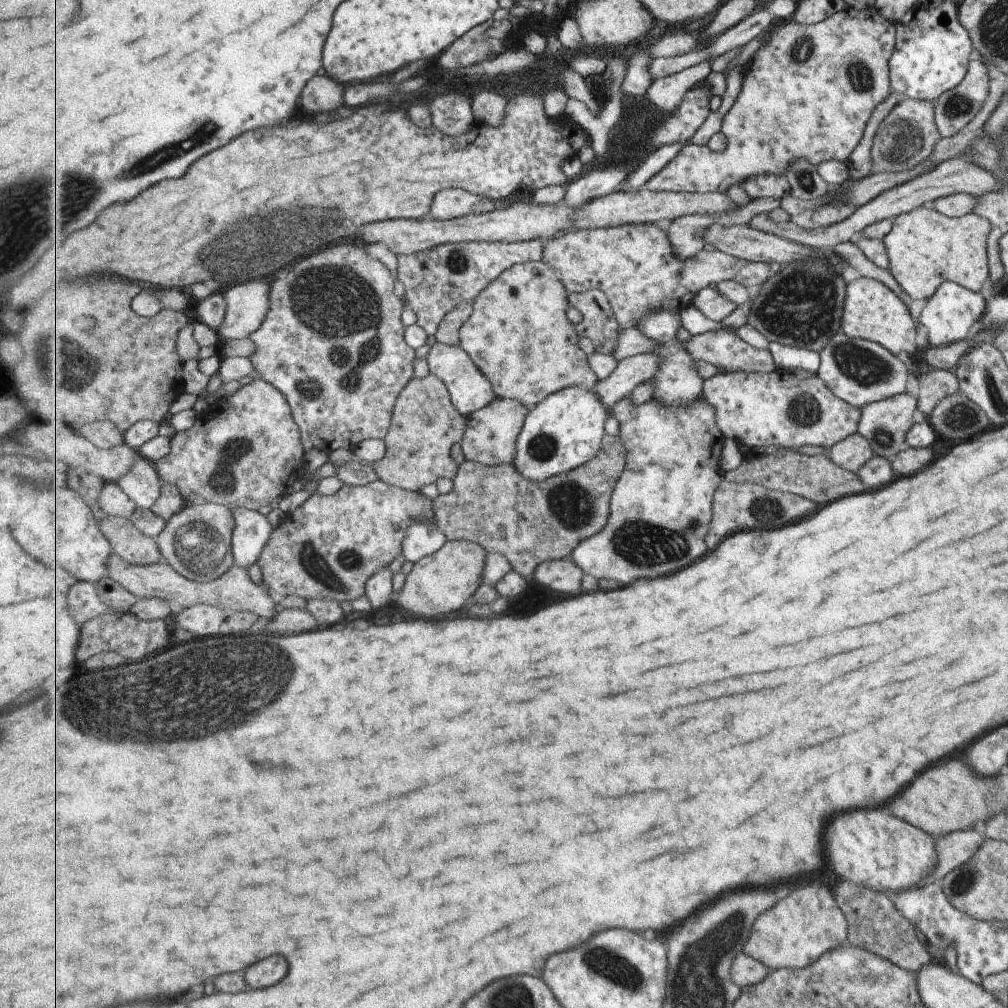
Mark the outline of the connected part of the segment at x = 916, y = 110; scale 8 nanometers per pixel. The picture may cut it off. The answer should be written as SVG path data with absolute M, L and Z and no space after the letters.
M900 98L879 126L872 142L874 153L871 158L875 166L888 173L911 172L923 160L929 158L935 143L940 139L934 123L934 103L928 100Z

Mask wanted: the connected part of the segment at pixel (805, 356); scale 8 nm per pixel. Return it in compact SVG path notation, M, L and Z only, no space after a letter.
M775 341L769 342L769 349L781 370L793 372L793 370L804 369L815 373L818 369L819 355L811 349L800 349Z

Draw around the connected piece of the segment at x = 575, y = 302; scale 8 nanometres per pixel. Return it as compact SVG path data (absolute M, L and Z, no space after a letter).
M590 289L586 293L570 293L569 298L572 306L577 307L584 316L581 322L575 324L575 330L577 330L579 337L590 339L595 352L613 353L618 347L623 326L616 317L613 305L607 294L599 289Z

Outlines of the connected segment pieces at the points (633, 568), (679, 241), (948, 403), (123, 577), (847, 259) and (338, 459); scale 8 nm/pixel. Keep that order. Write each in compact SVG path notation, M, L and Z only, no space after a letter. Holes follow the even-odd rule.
M631 395L621 399L615 407L612 408L611 413L617 417L620 422L620 439L625 445L628 452L628 462L624 468L624 474L620 476L617 481L616 490L612 494L612 512L608 520L607 526L603 531L598 532L595 536L584 540L579 544L577 548L572 552L571 558L591 576L600 579L617 580L621 582L623 586L629 586L631 582L639 580L639 578L657 578L657 576L665 576L665 574L673 574L677 570L683 570L687 566L691 566L695 560L699 560L701 556L707 554L707 542L705 542L705 536L708 536L708 532L712 523L714 515L714 496L720 487L720 484L727 480L722 475L721 466L721 450L725 444L725 435L718 425L717 409L713 406L705 396L695 400L694 403L686 405L662 405L659 401L651 398L640 405L635 404L631 400Z
M695 213L675 219L668 226L669 240L680 259L698 255L705 248L705 231L717 222L715 213Z
M961 392L938 400L926 420L939 436L953 442L971 438L987 428L985 413Z
M115 553L108 560L107 572L109 572L109 577L122 584L127 590L130 590L139 600L163 599L181 606L183 610L195 605L210 605L221 607L229 614L251 611L272 620L278 615L273 610L273 606L277 604L277 599L271 592L271 588L265 583L262 584L263 587L257 586L249 578L247 569L241 565L234 564L233 568L230 568L225 573L225 576L217 577L217 580L200 582L183 576L176 568L173 568L172 565L164 560L152 565L132 565L126 563L123 558ZM268 588L269 592L267 592Z
M847 241L835 245L832 250L833 254L837 258L841 259L849 268L853 268L857 274L861 277L869 277L870 279L878 280L882 282L887 288L890 288L905 304L908 308L908 302L911 301L903 292L901 292L899 285L893 280L890 272L886 269L881 270L877 268L872 262L869 262L863 253L857 248L854 242Z
M337 449L330 452L330 460L337 467L335 475L339 477L345 485L359 486L369 484L378 478L377 471L373 464L363 465L355 456L355 449Z

